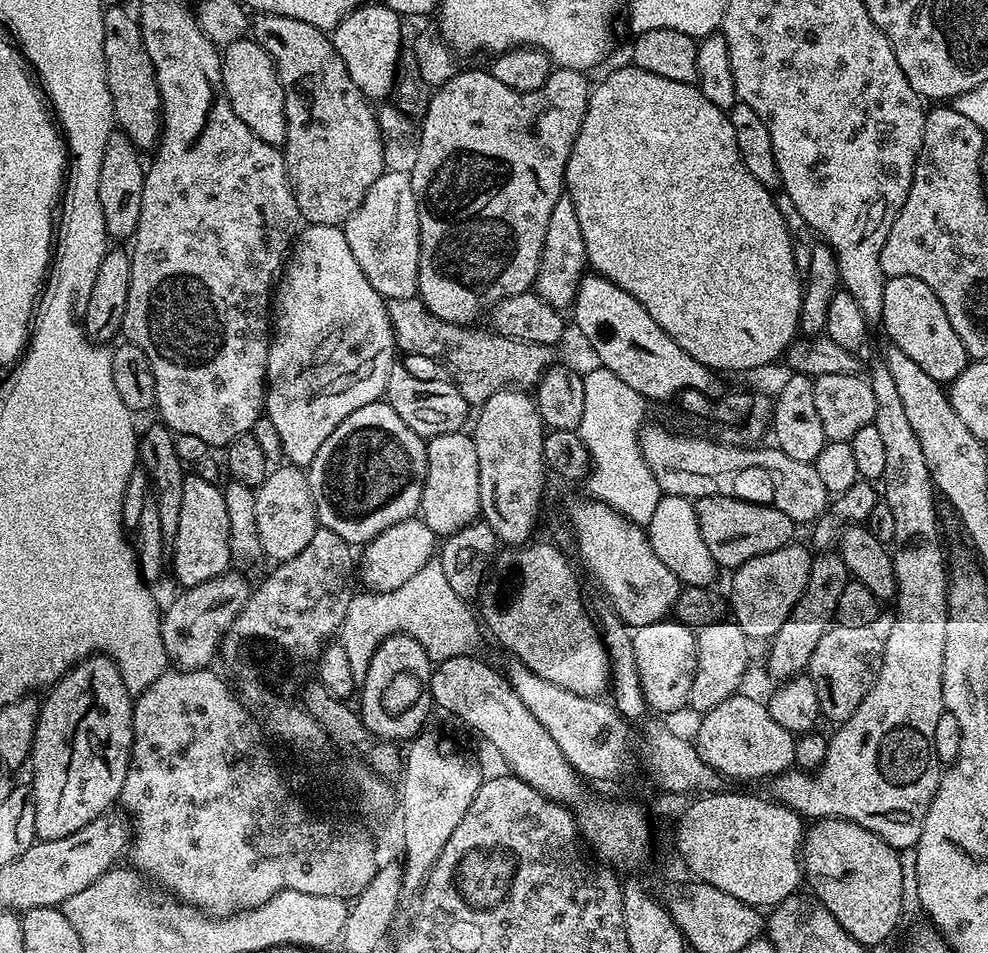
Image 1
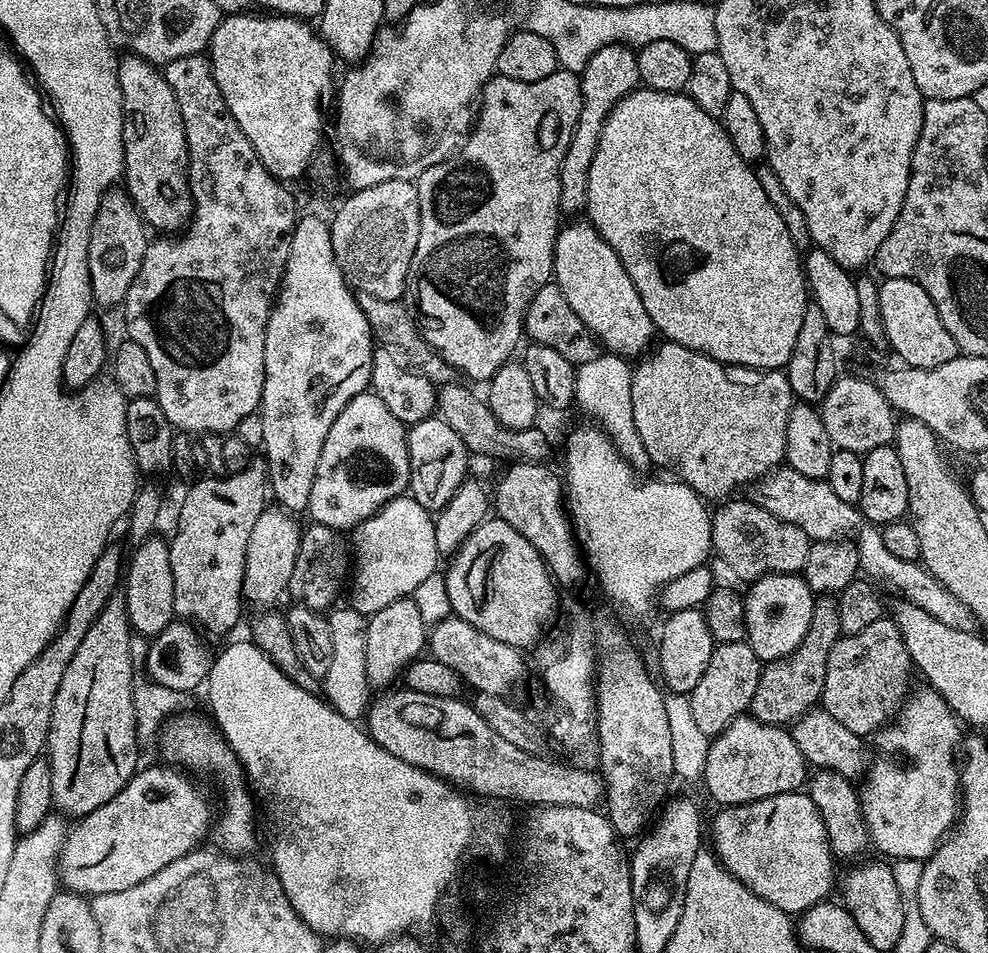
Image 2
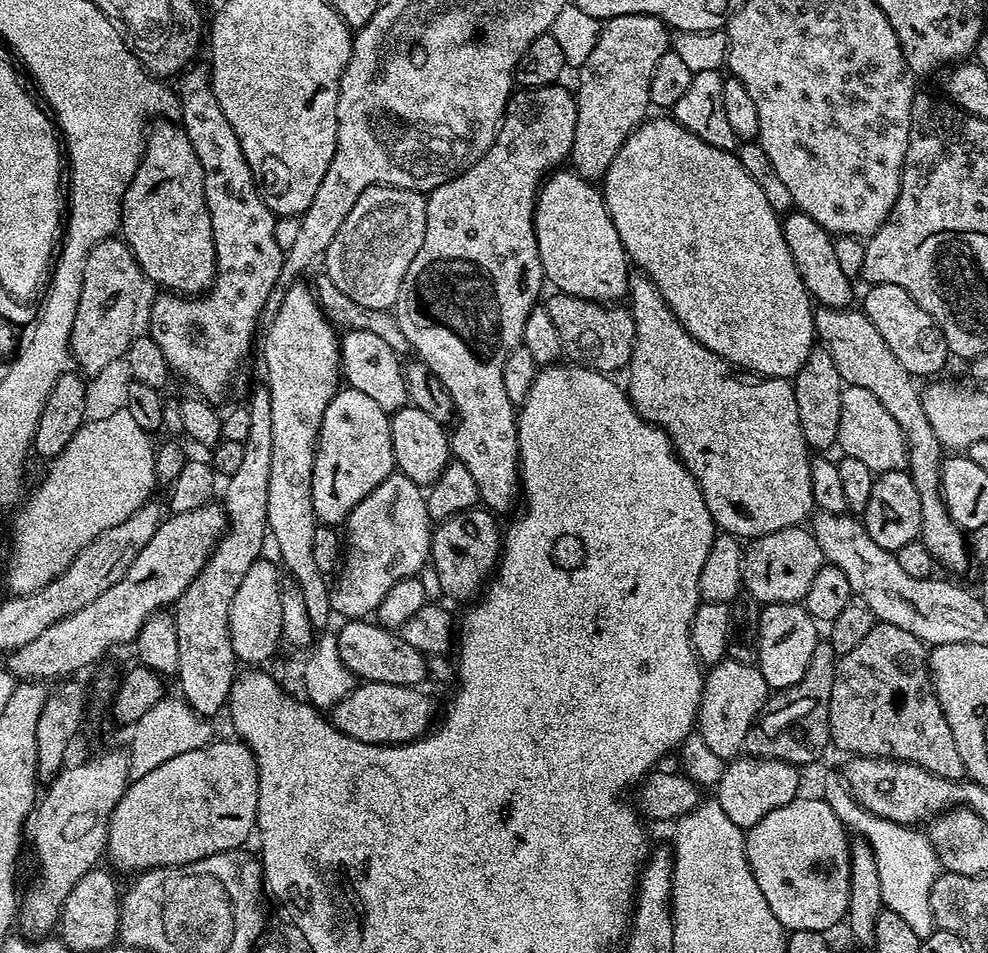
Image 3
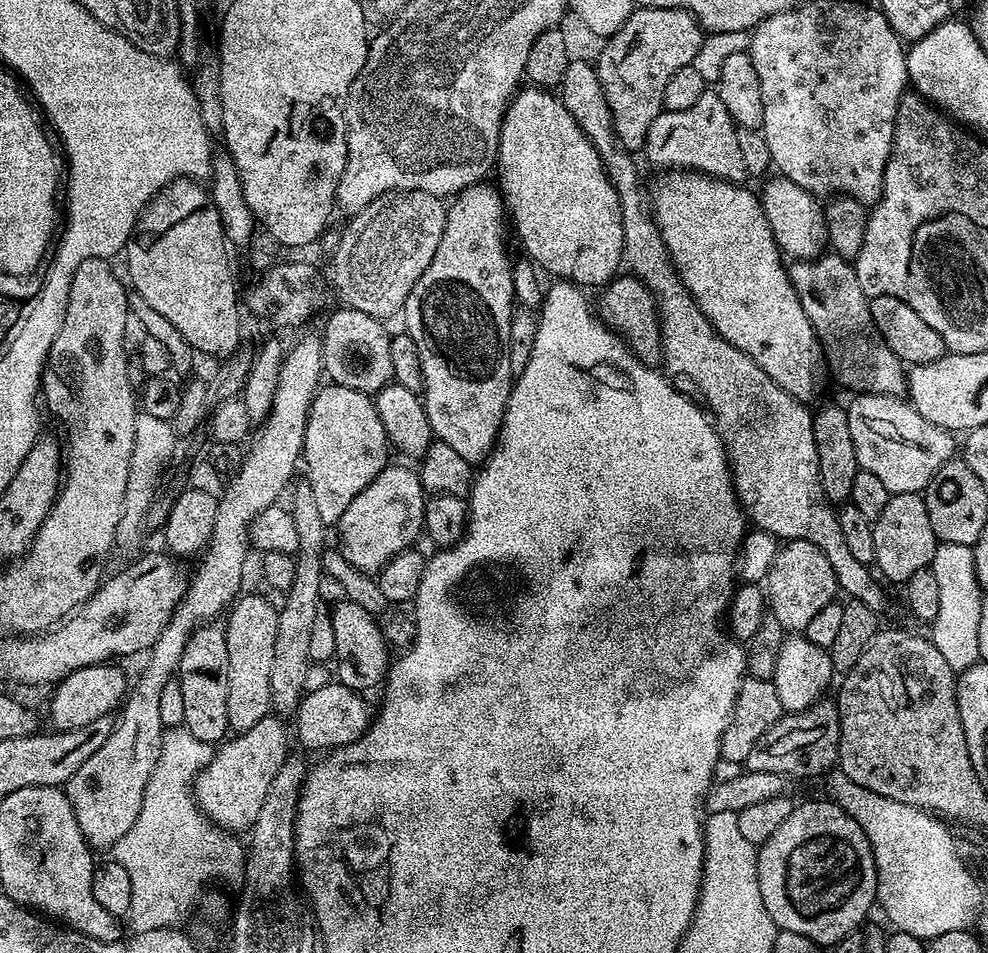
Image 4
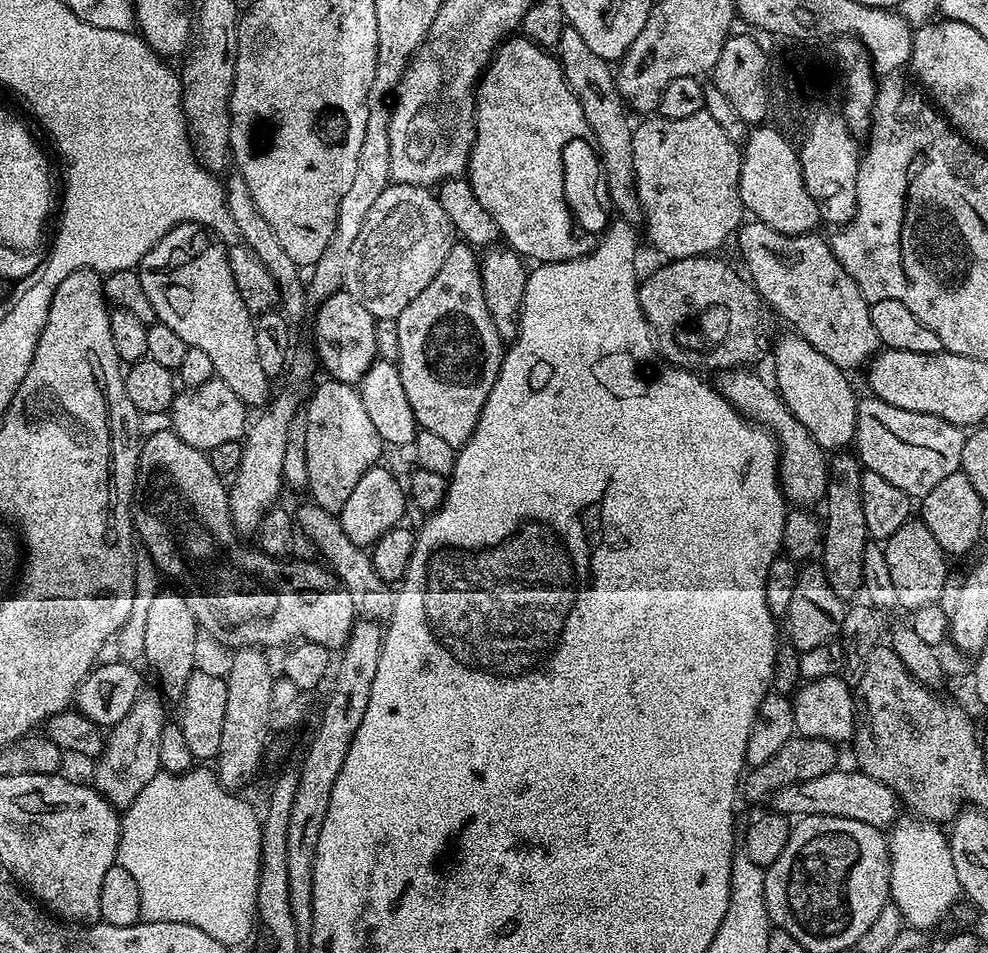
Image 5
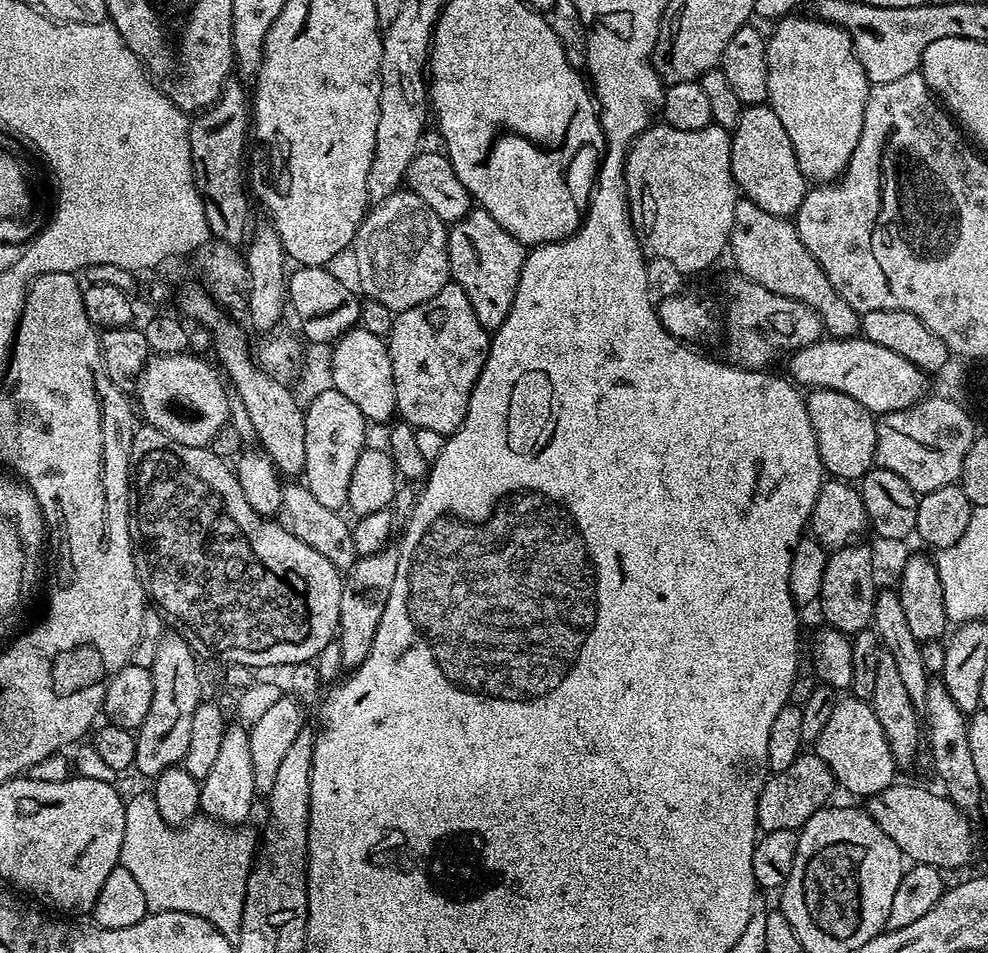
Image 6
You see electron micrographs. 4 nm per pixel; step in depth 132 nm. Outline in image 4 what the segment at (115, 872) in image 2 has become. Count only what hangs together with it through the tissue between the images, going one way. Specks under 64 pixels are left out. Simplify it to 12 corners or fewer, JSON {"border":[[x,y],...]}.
{"border":[[275,715],[225,739],[196,775],[213,824],[251,829],[290,753]]}

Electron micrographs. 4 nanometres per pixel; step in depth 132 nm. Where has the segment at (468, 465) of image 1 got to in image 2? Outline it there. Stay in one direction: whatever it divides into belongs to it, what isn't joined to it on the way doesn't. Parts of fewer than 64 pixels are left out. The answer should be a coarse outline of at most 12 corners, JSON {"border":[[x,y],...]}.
{"border":[[439,415],[407,429],[412,499],[437,513],[470,453]]}

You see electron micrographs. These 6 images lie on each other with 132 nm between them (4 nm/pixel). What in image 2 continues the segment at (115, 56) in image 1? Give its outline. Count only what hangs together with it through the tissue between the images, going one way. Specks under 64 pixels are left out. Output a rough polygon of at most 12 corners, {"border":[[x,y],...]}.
{"border":[[118,59],[123,187],[149,229],[192,219],[188,143],[163,71]]}

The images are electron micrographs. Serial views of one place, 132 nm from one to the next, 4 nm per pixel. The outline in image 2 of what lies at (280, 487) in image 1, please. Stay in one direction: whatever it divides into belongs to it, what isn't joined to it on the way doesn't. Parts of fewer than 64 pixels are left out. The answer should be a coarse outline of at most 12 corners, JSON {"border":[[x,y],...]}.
{"border":[[265,507],[246,542],[244,594],[268,610],[288,592],[302,524]]}

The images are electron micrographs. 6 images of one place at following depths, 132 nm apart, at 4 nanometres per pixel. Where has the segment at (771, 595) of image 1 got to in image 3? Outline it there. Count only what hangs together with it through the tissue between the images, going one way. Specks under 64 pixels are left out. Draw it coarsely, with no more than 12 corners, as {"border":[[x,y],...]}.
{"border":[[803,603],[761,607],[754,649],[772,690],[810,666],[817,621]]}

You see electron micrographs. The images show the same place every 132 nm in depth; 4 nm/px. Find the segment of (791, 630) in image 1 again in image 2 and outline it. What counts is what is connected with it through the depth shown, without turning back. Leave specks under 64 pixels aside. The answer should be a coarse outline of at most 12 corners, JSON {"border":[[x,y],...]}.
{"border":[[821,595],[806,638],[761,667],[751,716],[791,726],[821,703],[841,635]]}

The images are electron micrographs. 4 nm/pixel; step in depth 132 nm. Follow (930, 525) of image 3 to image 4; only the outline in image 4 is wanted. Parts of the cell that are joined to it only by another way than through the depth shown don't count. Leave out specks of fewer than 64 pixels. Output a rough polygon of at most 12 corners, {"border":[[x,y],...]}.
{"border":[[835,254],[787,276],[831,375],[903,397],[906,365],[874,326],[855,267]]}

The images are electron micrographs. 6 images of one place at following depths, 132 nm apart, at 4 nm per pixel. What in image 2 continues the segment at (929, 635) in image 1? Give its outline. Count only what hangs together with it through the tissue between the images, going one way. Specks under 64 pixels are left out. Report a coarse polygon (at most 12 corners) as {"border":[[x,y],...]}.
{"border":[[913,687],[859,785],[881,857],[925,861],[958,819],[961,721]]}

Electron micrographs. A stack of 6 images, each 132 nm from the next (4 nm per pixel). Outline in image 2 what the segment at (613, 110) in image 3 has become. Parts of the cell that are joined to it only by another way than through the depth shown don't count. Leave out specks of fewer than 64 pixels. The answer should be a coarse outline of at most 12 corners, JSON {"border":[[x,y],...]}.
{"border":[[602,46],[579,73],[582,110],[560,167],[560,211],[587,209],[590,162],[636,52]]}

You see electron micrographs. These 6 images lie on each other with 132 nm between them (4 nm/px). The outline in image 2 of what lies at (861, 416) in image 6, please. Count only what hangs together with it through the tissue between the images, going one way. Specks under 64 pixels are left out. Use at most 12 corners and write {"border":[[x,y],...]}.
{"border":[[684,92],[617,102],[586,216],[653,329],[780,370],[802,252]]}

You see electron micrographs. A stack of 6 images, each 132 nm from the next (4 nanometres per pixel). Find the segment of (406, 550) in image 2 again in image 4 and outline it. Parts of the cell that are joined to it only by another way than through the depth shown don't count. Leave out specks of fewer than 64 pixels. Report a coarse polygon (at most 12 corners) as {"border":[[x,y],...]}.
{"border":[[396,462],[346,506],[348,561],[379,573],[422,536],[426,493]]}

